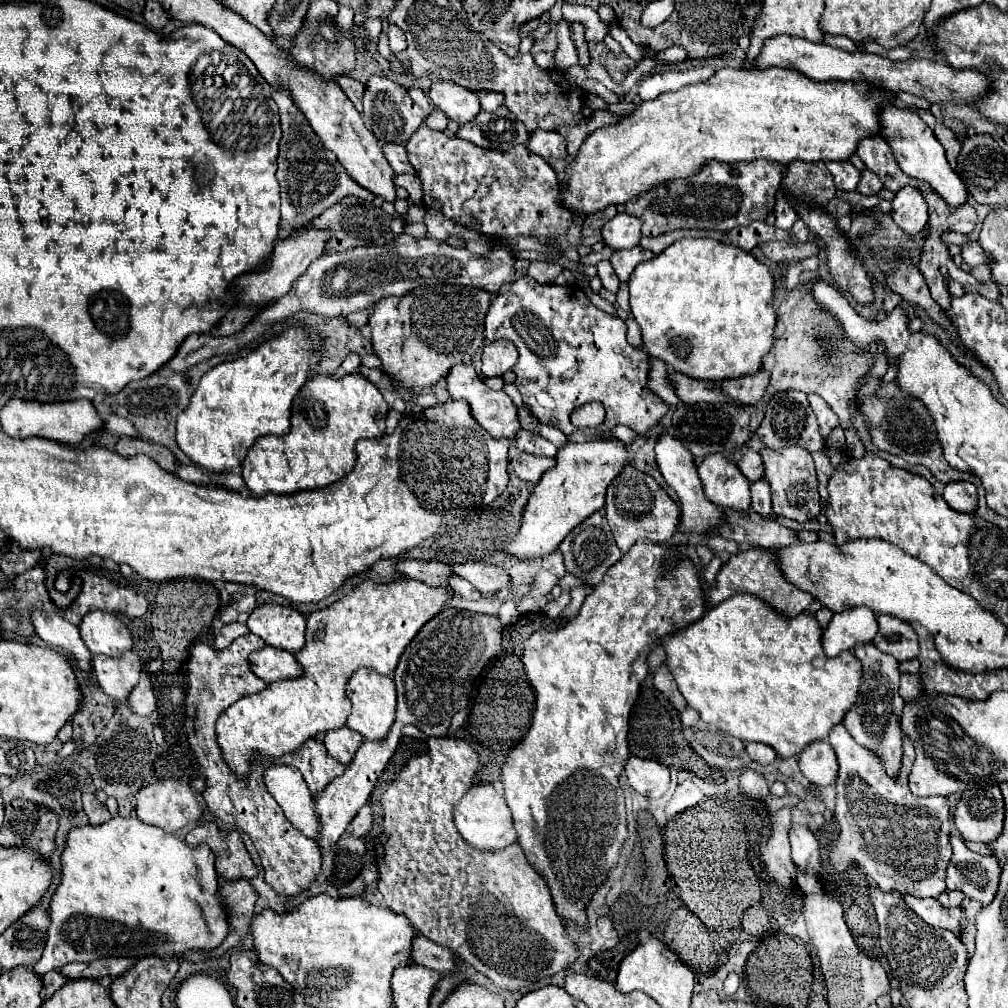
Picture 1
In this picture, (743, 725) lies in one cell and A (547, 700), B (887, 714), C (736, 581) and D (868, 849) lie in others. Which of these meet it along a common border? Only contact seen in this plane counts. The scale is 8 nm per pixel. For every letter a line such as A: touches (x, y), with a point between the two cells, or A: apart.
A: touches (685, 627)
B: touches (860, 684)
C: touches (761, 600)
D: touches (832, 728)

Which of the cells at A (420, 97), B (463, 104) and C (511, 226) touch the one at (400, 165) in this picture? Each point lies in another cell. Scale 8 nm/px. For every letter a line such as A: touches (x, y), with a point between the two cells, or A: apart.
A: apart
B: apart
C: touches (408, 159)

